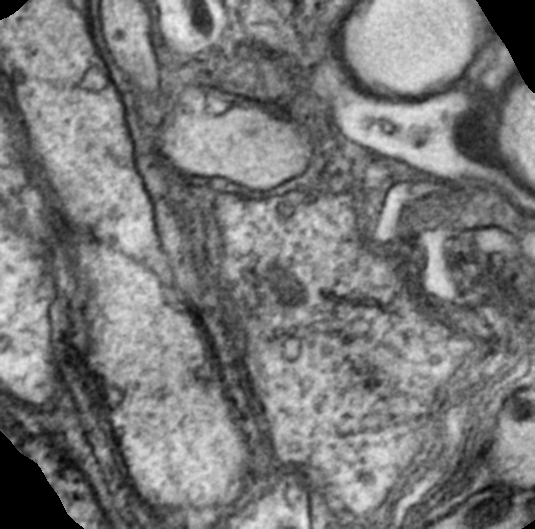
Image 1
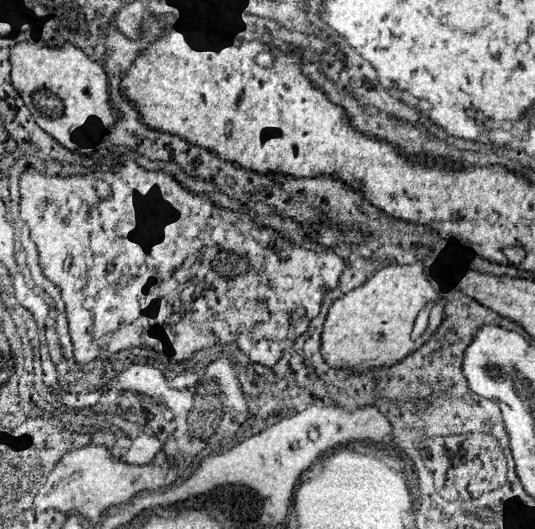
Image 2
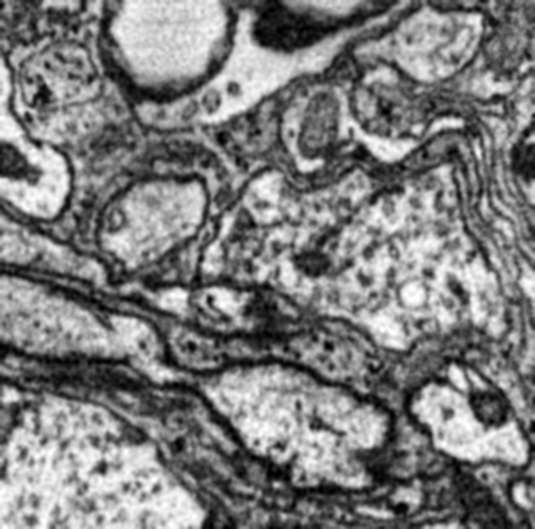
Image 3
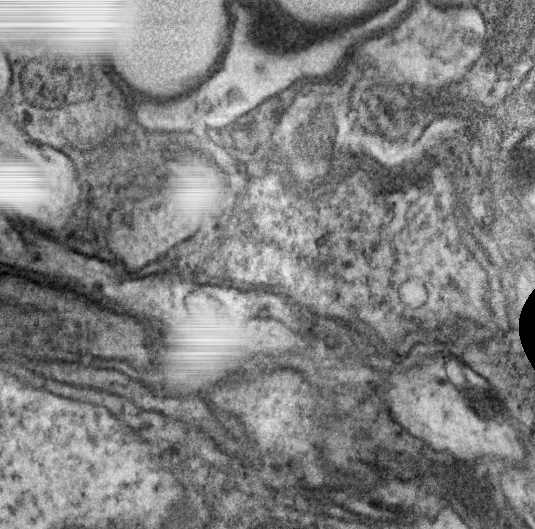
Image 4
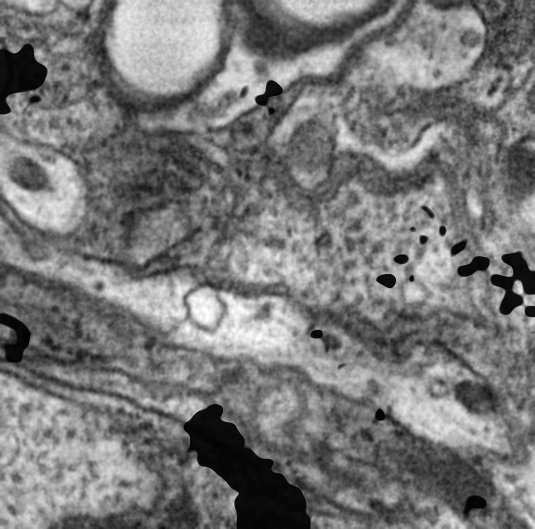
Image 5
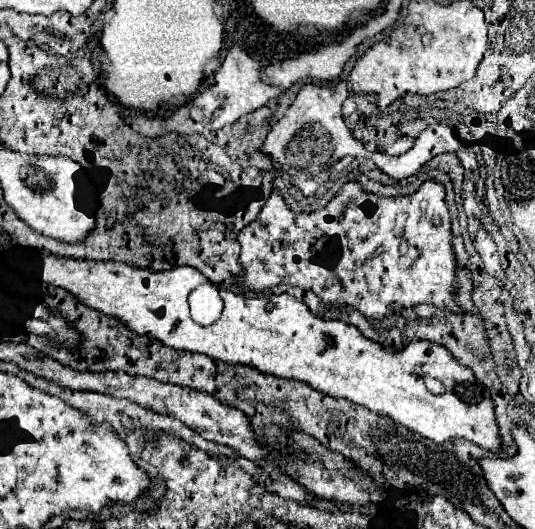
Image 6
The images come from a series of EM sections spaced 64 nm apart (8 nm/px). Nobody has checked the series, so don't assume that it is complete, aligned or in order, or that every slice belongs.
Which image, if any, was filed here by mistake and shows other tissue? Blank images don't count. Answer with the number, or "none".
none

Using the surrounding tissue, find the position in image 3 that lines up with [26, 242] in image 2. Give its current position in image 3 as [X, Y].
[510, 275]

